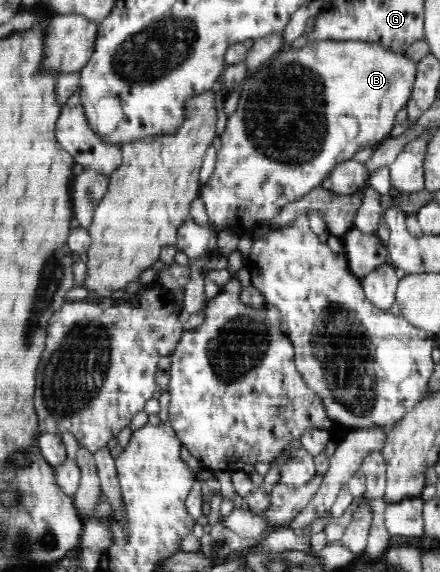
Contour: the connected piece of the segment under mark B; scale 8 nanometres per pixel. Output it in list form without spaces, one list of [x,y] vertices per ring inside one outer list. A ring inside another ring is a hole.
[[[311,39],[298,51],[283,49],[246,77],[238,108],[226,121],[215,169],[201,193],[209,221],[236,231],[237,236],[244,235],[244,231],[253,231],[274,217],[282,205],[320,187],[338,163],[351,160],[366,147],[375,148],[389,135],[398,111],[407,107],[414,77],[414,60],[378,44]]]

